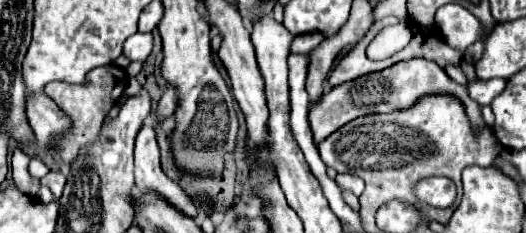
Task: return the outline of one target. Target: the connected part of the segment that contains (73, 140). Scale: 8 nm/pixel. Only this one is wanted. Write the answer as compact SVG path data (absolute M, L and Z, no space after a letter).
M107 64L101 68L93 68L87 74L89 84L69 84L69 82L49 82L45 86L45 94L73 120L73 130L59 142L59 146L53 150L53 154L59 154L65 162L71 162L75 156L79 156L79 150L83 146L91 146L99 140L99 130L103 126L103 120L107 112L117 104L117 98L123 96L127 86L127 74L123 68L115 64Z

